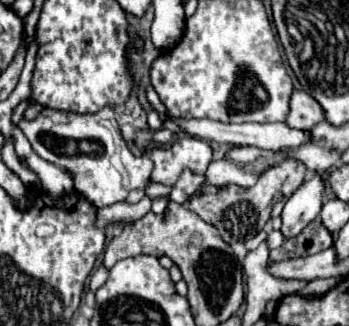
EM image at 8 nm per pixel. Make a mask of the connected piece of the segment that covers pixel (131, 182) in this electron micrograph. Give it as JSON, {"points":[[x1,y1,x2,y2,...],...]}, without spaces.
{"points":[[105,106,95,114,73,114,45,108,35,120,19,122,19,128,31,142,33,150,43,160,69,172,73,176,75,190,97,208,123,202,127,194,135,188,144,190,145,195,153,201,166,198,172,191,172,187,161,183,147,183,153,170,153,162,149,156,137,158,131,154,121,136,111,106]]}

